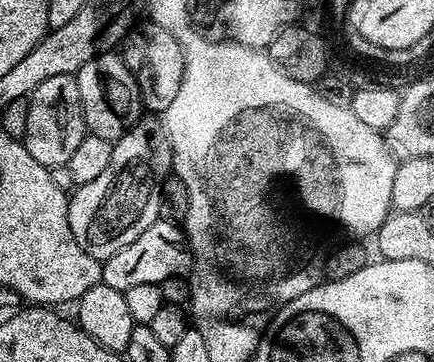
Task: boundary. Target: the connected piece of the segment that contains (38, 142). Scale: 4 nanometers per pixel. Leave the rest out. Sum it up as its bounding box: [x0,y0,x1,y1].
[22,75,86,167]

